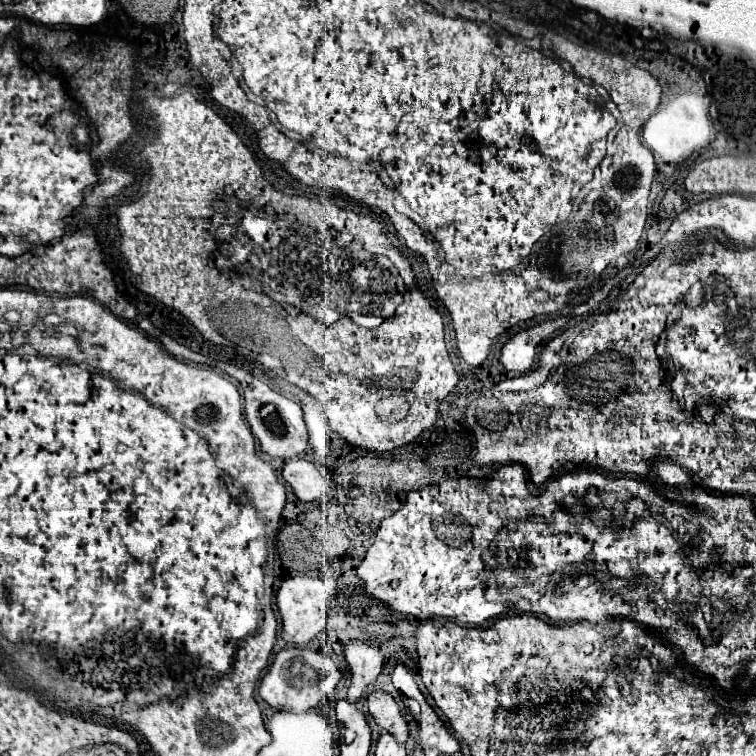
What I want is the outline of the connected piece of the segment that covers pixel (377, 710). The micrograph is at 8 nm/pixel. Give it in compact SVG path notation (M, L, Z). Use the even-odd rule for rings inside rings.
M372 692L368 696L368 708L384 734L392 734L394 738L408 738L408 722L404 720L392 696L384 692Z

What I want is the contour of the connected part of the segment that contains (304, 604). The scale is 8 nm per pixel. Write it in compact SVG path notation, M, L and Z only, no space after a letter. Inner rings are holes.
M290 576L282 582L278 594L276 594L276 604L282 614L282 634L286 642L294 644L308 644L312 638L316 638L322 630L326 630L328 622L328 604L330 596L324 588L324 582L318 576Z

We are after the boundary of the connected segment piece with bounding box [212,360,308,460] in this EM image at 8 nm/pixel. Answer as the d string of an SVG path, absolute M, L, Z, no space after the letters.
M212 362L214 366L220 364L220 368L234 376L242 390L244 390L244 398L246 398L246 418L250 422L250 428L254 432L254 436L260 440L260 446L266 454L274 456L274 458L294 458L298 454L302 454L306 450L306 444L308 444L308 432L306 432L306 424L304 424L304 418L302 418L302 408L300 404L288 400L286 396L274 392L270 386L266 386L262 380L254 378L252 374L248 374L246 370L238 368L238 366L232 366L232 364L224 364L224 362Z

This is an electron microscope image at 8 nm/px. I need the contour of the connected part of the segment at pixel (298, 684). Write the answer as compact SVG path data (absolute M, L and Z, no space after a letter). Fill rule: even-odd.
M286 648L276 654L274 664L262 678L258 692L272 708L286 712L306 712L310 708L316 708L322 702L322 698L332 696L340 680L342 680L340 670L322 652L306 648Z

